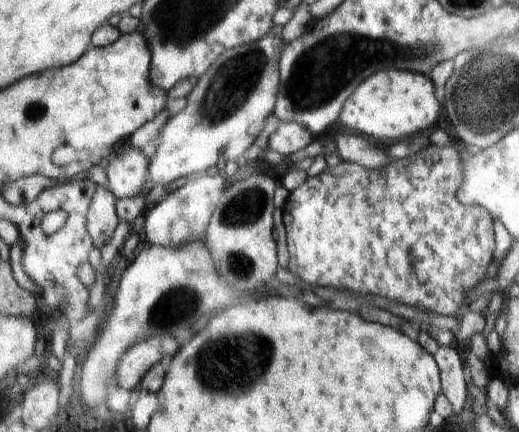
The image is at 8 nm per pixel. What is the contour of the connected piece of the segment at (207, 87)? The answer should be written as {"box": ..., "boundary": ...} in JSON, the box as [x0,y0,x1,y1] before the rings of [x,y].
{"box":[148,33,288,186],"boundary":[[[269,33],[254,43],[233,47],[224,51],[220,57],[216,57],[216,61],[208,67],[208,71],[197,78],[196,87],[186,97],[186,107],[174,115],[162,129],[160,145],[148,160],[148,180],[152,181],[154,186],[172,183],[175,179],[198,172],[215,171],[221,156],[230,161],[242,157],[266,127],[267,118],[274,113],[274,103],[280,85],[278,61],[286,45],[288,41],[284,41],[279,34]]]}

